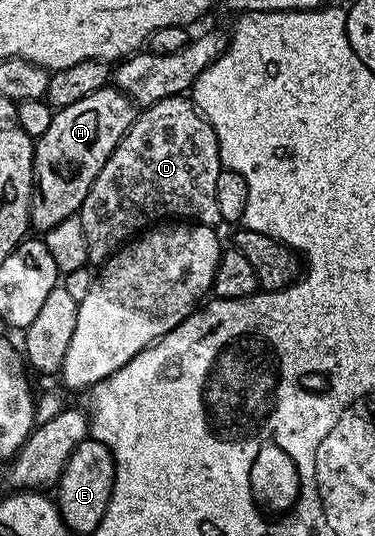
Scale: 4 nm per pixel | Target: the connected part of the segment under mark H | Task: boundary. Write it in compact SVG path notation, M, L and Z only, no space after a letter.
M113 86L96 90L96 94L88 94L88 98L80 98L80 102L72 102L72 106L64 106L55 111L52 126L48 126L44 135L37 137L34 146L34 193L30 199L31 229L39 228L39 233L45 234L52 226L60 226L60 222L64 222L69 216L78 215L84 198L88 198L88 190L92 190L92 182L96 182L96 174L104 170L104 162L108 162L120 138L128 134L135 115L134 101Z

